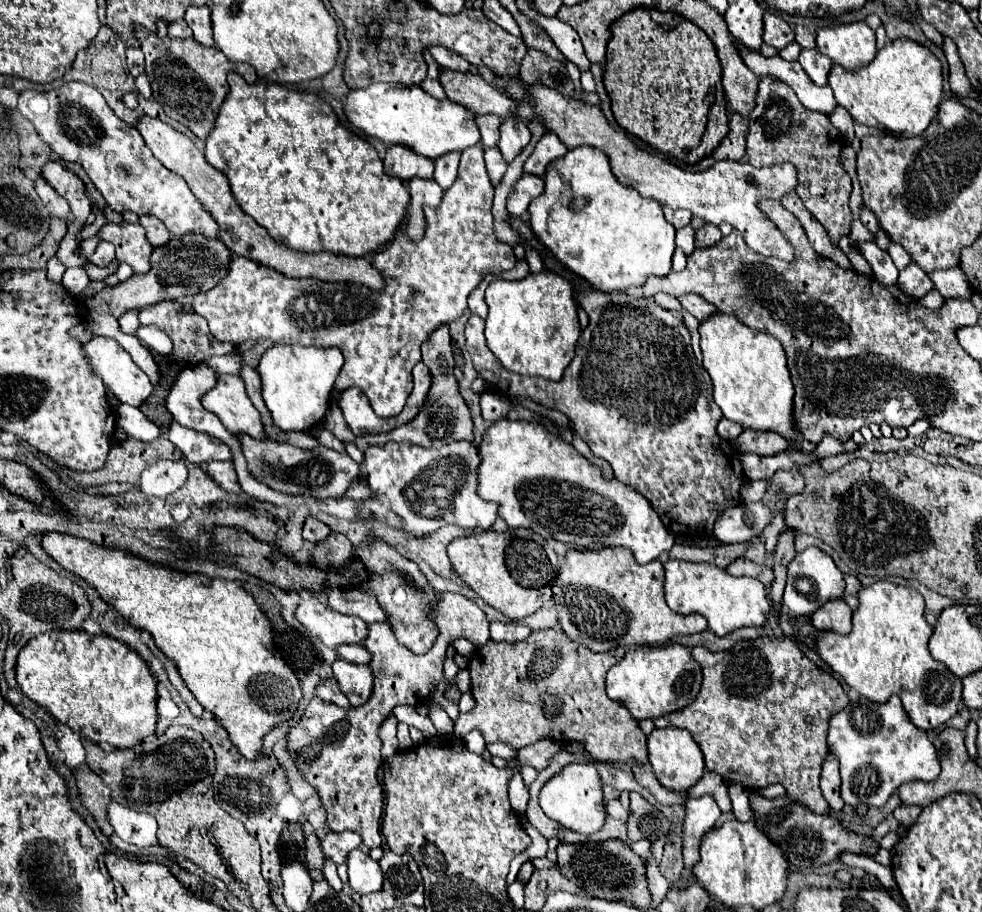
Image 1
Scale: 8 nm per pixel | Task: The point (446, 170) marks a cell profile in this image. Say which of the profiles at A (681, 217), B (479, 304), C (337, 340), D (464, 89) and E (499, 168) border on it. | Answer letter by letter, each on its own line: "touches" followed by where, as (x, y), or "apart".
A: apart
B: apart
C: touches (456, 174)
D: apart
E: apart

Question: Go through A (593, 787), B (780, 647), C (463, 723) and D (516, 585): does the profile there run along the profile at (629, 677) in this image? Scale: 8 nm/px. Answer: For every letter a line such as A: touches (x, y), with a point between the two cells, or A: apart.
A: apart
B: touches (700, 686)
C: touches (613, 699)
D: apart

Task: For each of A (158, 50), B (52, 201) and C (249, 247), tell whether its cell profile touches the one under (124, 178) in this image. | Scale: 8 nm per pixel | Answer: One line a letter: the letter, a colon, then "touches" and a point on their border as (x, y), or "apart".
A: apart
B: apart
C: touches (181, 178)

